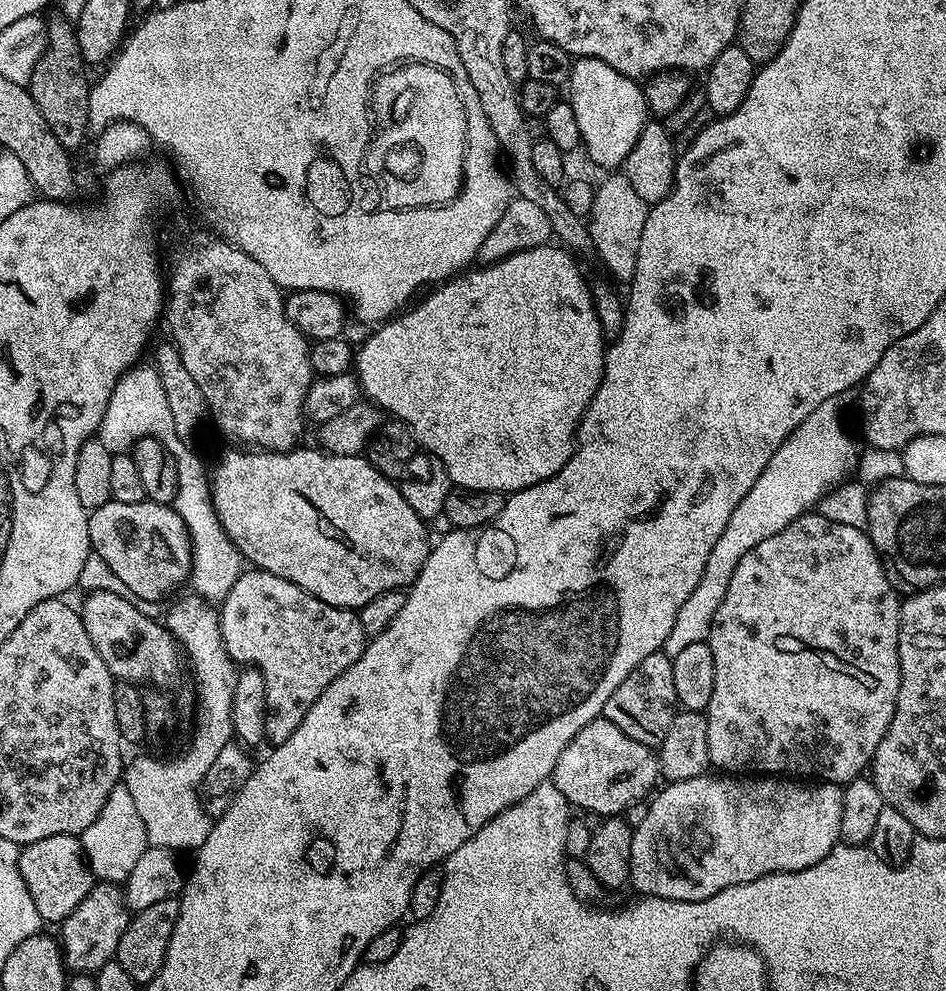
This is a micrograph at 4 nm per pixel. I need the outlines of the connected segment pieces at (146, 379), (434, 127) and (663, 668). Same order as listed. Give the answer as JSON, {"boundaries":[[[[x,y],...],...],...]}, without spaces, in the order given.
{"boundaries":[[[[152,366],[144,367],[132,368],[114,386],[110,402],[106,406],[106,414],[102,414],[98,439],[107,448],[131,450],[142,438],[149,436],[160,442],[175,458],[178,494],[174,507],[182,518],[192,543],[190,588],[196,591],[193,593],[199,599],[216,606],[224,601],[226,594],[230,594],[234,582],[238,582],[242,571],[242,557],[218,522],[218,514],[212,501],[209,469],[204,469],[203,462],[196,457],[197,453],[187,448],[182,438],[178,438],[170,405],[166,402],[166,390],[162,390],[162,382],[158,382],[156,369]]],[[[419,62],[405,63],[381,75],[375,81],[374,96],[388,106],[395,96],[402,95],[407,88],[412,91],[413,100],[412,105],[407,105],[403,126],[400,130],[385,134],[381,140],[377,140],[376,146],[404,148],[404,205],[407,208],[434,208],[448,204],[460,193],[460,186],[464,183],[464,154],[468,147],[468,115],[464,103],[458,94],[456,83],[447,72],[432,64]]],[[[658,651],[650,654],[650,658],[642,658],[634,670],[610,694],[602,713],[603,719],[614,722],[622,734],[630,734],[634,742],[642,742],[647,748],[659,749],[662,738],[666,738],[666,730],[670,730],[670,722],[674,722],[678,705],[674,694],[674,666],[672,657]]]]}

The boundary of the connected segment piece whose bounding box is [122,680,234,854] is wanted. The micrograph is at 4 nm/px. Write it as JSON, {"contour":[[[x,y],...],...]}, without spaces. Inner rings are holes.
{"contour":[[[224,680],[224,702],[220,702],[220,714],[208,712],[208,722],[204,730],[194,730],[192,742],[185,750],[184,756],[163,764],[152,756],[136,756],[124,765],[122,783],[130,790],[130,798],[134,798],[134,807],[142,818],[142,826],[146,826],[146,838],[154,848],[168,848],[171,852],[191,853],[202,846],[210,834],[214,820],[205,814],[200,801],[200,783],[210,770],[218,753],[233,743],[232,723],[230,722],[230,705],[234,696],[230,696],[228,680]]]}

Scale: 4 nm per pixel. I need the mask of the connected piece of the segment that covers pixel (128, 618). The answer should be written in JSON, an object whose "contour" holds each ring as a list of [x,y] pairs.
{"contour":[[[88,592],[85,597],[84,605],[79,605],[78,611],[86,626],[86,634],[90,634],[90,642],[94,642],[94,650],[98,650],[98,658],[106,662],[106,670],[110,670],[113,681],[137,686],[148,685],[159,690],[168,690],[166,688],[171,684],[179,682],[182,649],[159,619],[151,620],[142,609],[135,608],[140,606],[120,592]]]}

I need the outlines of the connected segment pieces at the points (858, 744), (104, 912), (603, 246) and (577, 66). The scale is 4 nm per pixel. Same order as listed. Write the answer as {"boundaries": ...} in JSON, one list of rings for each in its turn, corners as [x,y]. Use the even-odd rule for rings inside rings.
{"boundaries":[[[[816,510],[790,522],[786,530],[778,530],[778,534],[766,538],[766,542],[758,542],[758,546],[751,548],[746,558],[738,562],[734,578],[730,578],[726,598],[722,598],[718,614],[714,614],[714,622],[706,641],[710,646],[710,654],[714,654],[714,694],[710,694],[706,709],[708,762],[713,769],[724,774],[783,774],[788,778],[811,778],[816,782],[846,786],[863,773],[860,772],[863,768],[865,771],[871,765],[872,755],[878,750],[878,742],[882,742],[894,718],[900,685],[898,634],[902,600],[901,597],[896,597],[896,592],[888,581],[889,573],[886,568],[884,573],[883,567],[885,568],[882,557],[865,529],[832,522],[820,516]]],[[[93,883],[90,894],[78,902],[76,909],[58,928],[58,943],[64,954],[67,971],[72,974],[95,974],[115,957],[118,942],[130,919],[130,909],[123,891],[115,884]]],[[[608,174],[599,182],[593,205],[586,217],[590,238],[593,239],[595,259],[604,263],[604,268],[616,280],[631,281],[634,266],[638,266],[638,246],[642,242],[642,226],[646,226],[649,204],[634,194],[630,182],[622,174]]],[[[582,56],[572,61],[566,96],[574,106],[574,115],[578,118],[582,152],[598,167],[608,168],[604,170],[619,169],[630,150],[634,150],[638,134],[642,134],[644,125],[650,120],[643,87],[626,74],[614,70],[614,66],[606,66],[606,62],[598,58]]]]}

